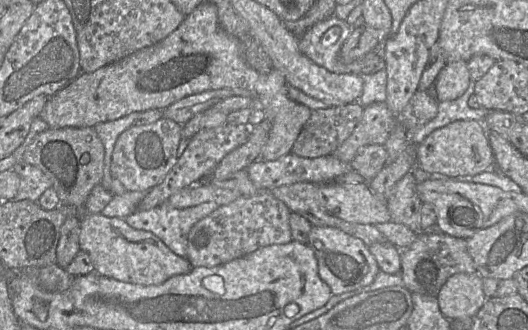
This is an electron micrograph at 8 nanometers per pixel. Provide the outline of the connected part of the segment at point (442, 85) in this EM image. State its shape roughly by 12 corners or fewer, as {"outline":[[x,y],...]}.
{"outline":[[447,61],[434,93],[439,102],[462,96],[472,82],[466,61]]}

